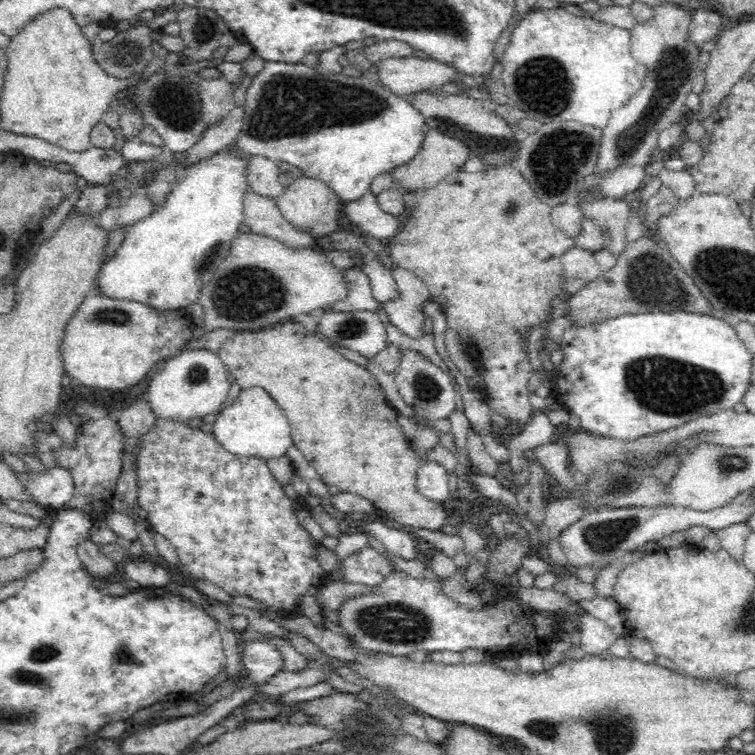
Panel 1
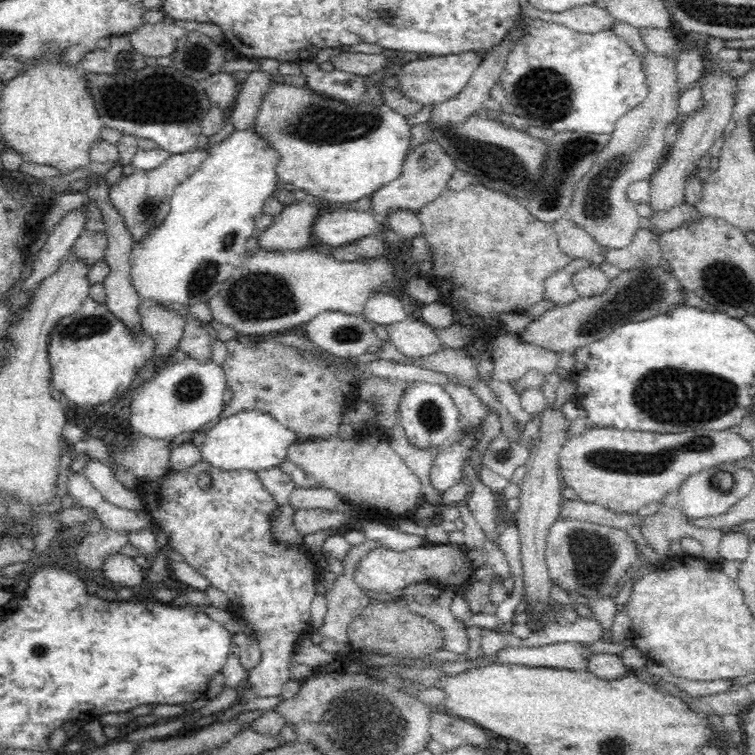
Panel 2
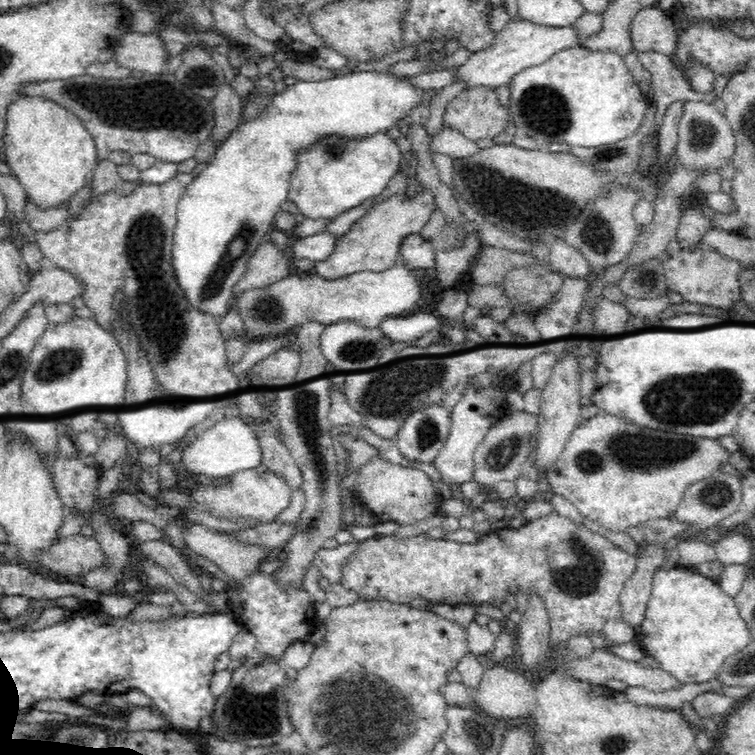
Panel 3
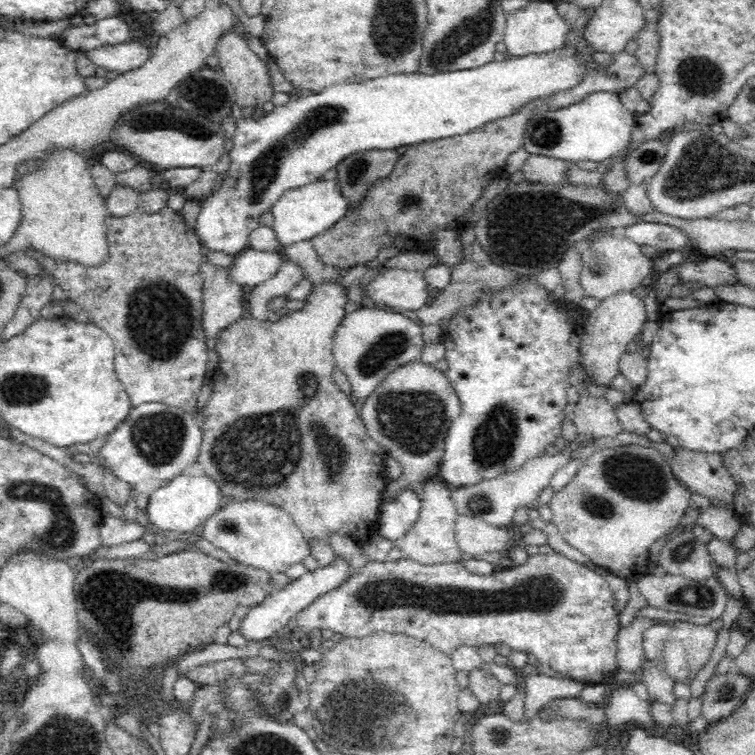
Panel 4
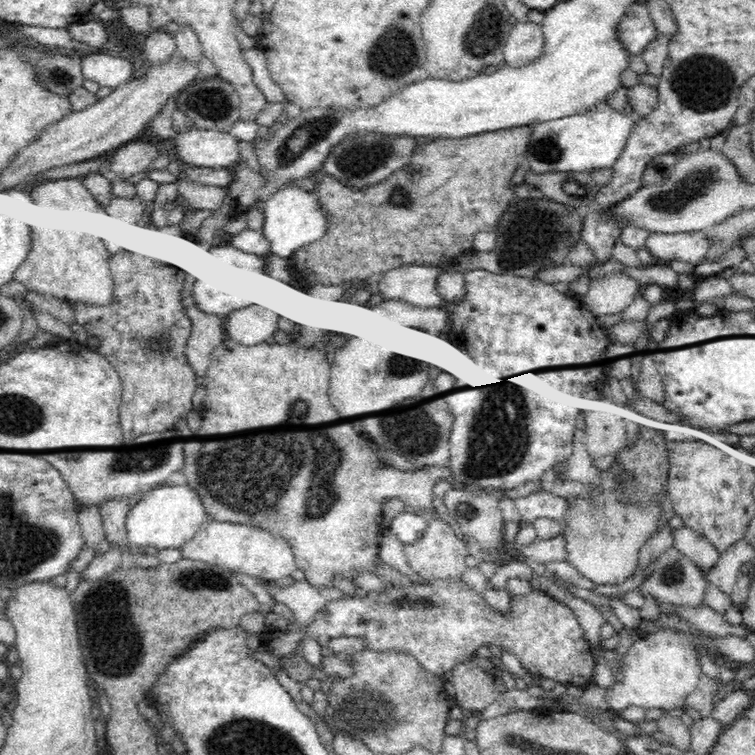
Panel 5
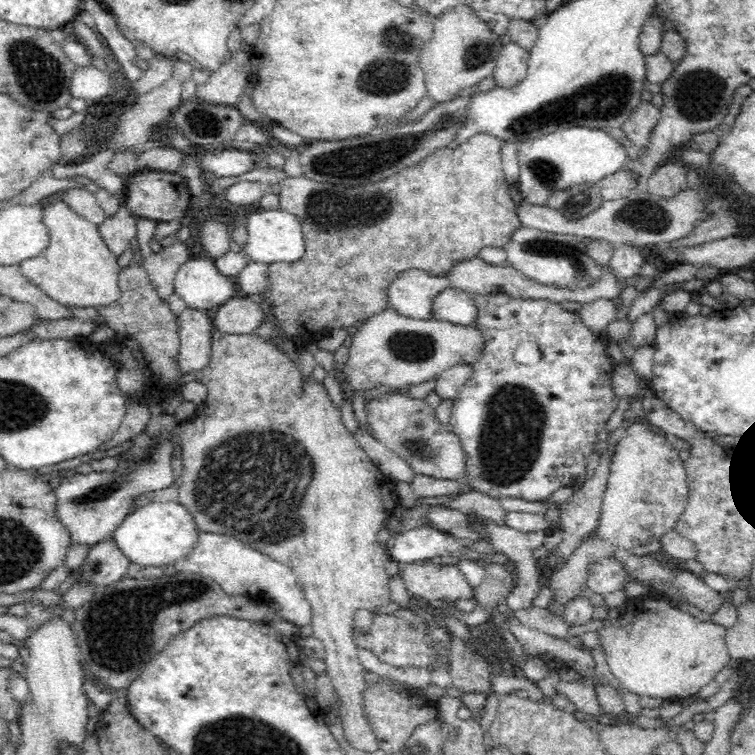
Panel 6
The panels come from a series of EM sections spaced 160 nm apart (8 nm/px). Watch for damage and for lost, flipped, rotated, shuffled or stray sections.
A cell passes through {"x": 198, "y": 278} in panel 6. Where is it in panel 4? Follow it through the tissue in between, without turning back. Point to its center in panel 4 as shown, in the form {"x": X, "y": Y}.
{"x": 251, "y": 268}

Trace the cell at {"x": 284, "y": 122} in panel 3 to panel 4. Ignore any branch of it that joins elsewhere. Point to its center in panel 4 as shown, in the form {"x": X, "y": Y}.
{"x": 297, "y": 144}

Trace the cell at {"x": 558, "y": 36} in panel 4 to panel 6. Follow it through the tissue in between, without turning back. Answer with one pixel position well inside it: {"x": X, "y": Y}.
{"x": 512, "y": 66}

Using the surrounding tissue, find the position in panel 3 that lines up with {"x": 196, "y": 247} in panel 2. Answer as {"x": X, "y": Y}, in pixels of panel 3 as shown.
{"x": 197, "y": 256}

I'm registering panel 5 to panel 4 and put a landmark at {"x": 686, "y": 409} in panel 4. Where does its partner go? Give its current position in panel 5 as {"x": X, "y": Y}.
{"x": 685, "y": 398}

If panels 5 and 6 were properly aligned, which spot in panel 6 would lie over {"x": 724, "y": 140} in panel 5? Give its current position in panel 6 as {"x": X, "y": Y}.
{"x": 721, "y": 141}

